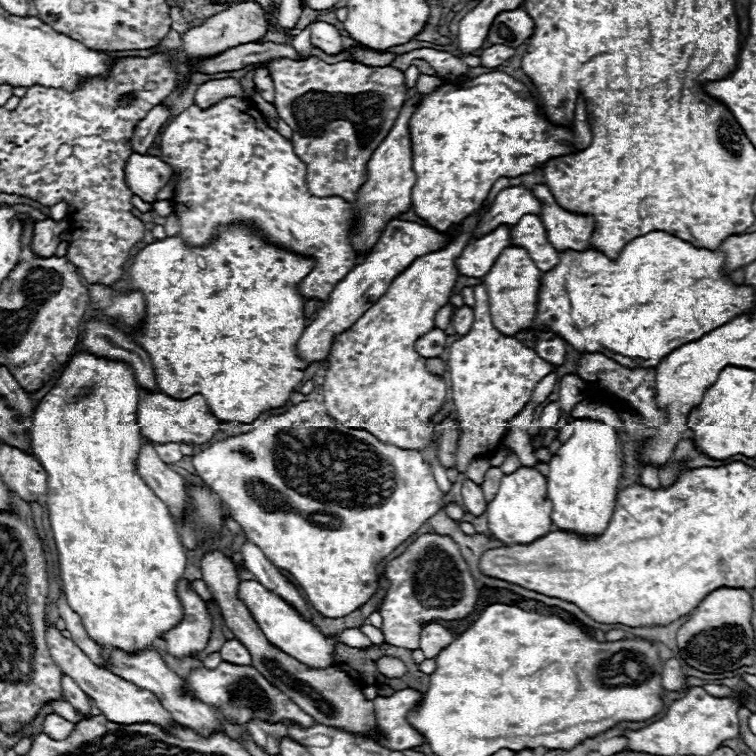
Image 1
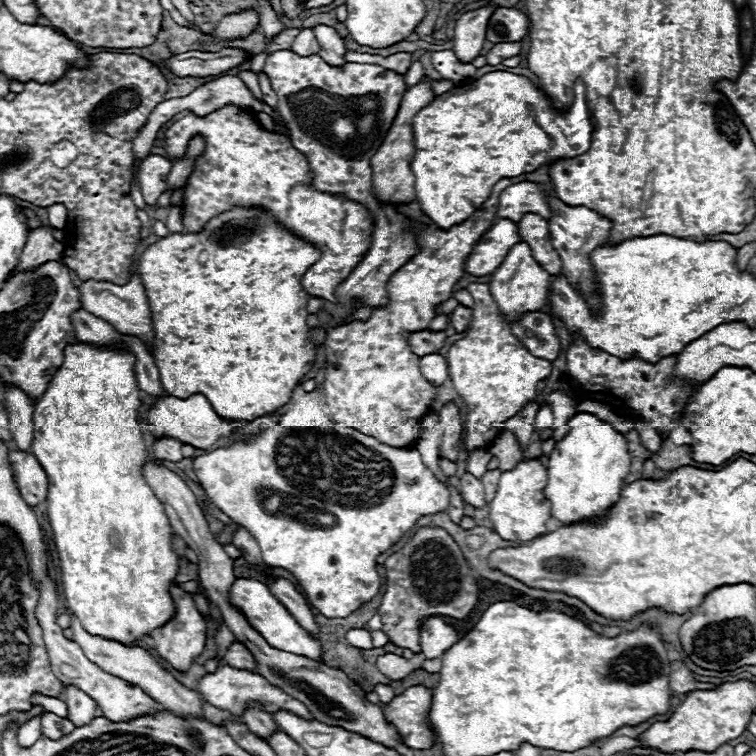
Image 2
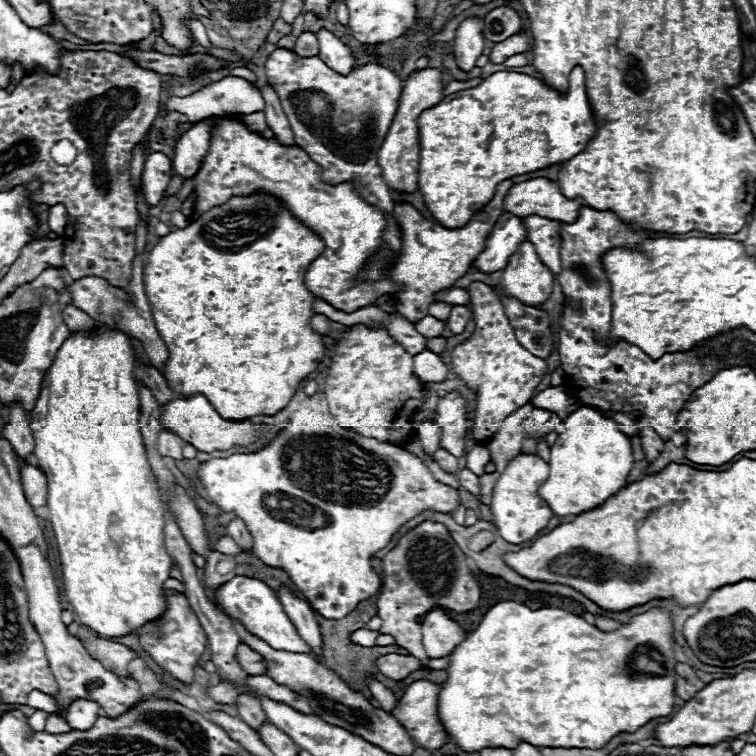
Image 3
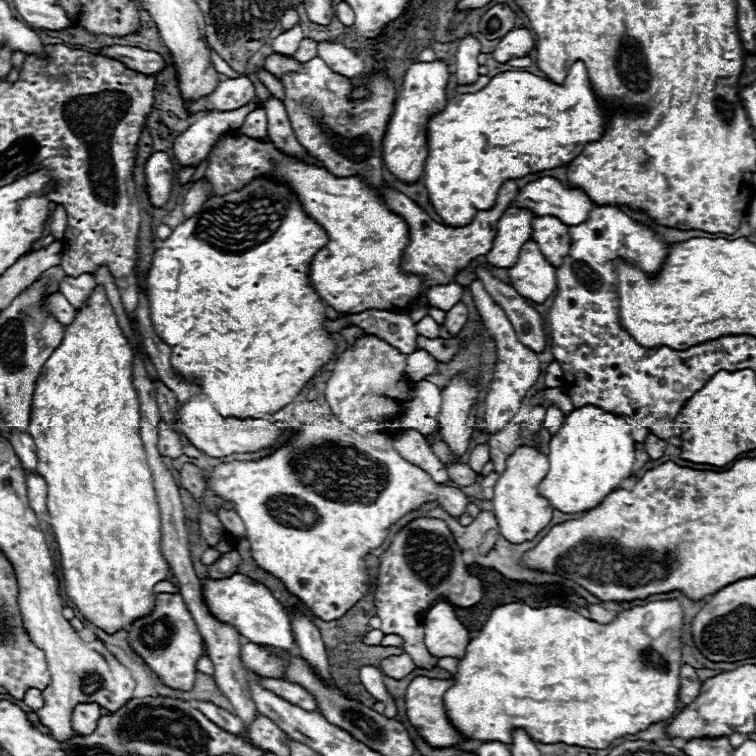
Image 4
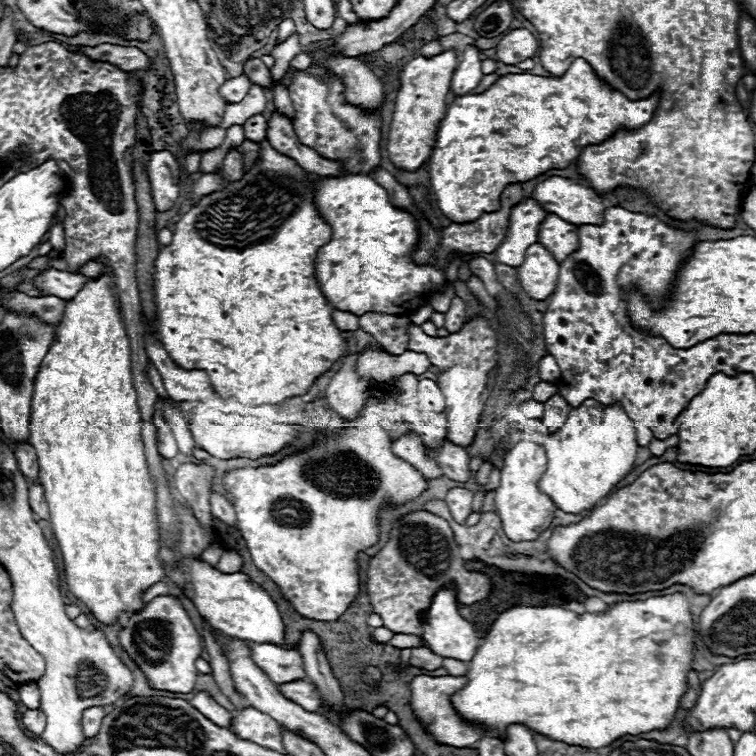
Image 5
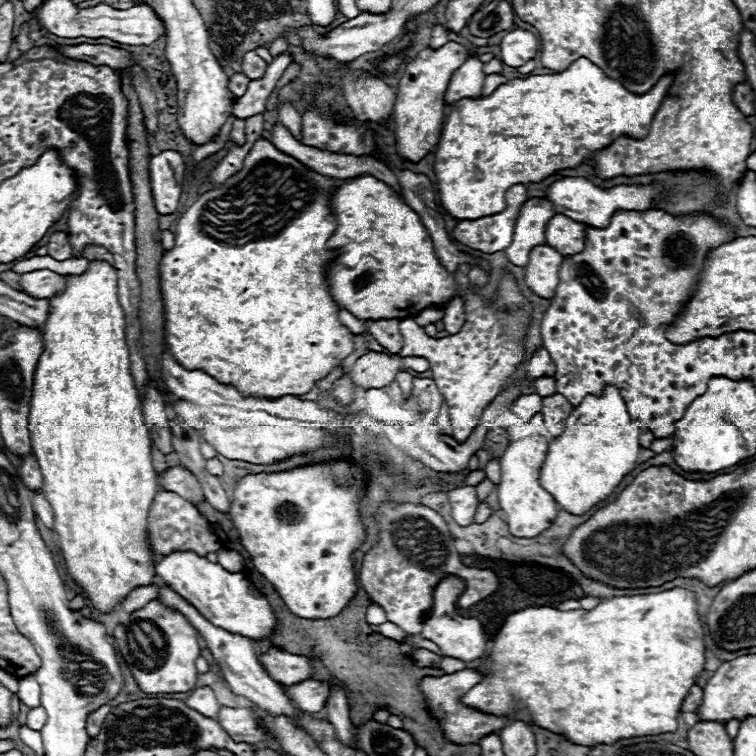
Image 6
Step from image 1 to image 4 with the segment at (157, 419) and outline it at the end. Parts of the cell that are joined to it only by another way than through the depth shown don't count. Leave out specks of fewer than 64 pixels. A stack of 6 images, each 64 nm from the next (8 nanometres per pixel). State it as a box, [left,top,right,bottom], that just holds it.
[174,398,288,456]

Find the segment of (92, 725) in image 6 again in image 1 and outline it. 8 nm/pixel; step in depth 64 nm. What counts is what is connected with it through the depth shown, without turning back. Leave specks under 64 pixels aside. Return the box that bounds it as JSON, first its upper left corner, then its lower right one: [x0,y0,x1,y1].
[62,676,90,716]

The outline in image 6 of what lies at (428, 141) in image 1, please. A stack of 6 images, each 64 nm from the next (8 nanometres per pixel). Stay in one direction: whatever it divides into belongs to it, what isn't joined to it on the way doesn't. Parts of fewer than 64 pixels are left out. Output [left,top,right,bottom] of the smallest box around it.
[434,58,672,220]

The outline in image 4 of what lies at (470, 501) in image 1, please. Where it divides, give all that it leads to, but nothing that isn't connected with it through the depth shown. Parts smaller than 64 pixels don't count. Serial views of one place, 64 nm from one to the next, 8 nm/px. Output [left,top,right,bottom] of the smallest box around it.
[446,464,476,486]

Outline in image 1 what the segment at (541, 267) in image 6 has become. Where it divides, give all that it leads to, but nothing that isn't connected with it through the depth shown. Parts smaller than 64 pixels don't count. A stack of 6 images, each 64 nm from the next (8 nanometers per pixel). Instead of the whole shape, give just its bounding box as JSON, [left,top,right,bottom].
[484,246,542,336]

